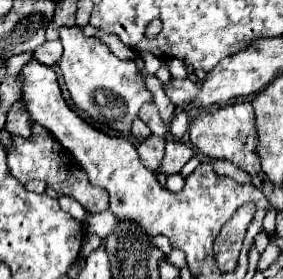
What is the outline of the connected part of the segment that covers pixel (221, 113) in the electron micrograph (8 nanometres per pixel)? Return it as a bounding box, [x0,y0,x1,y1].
[190,103,260,175]

